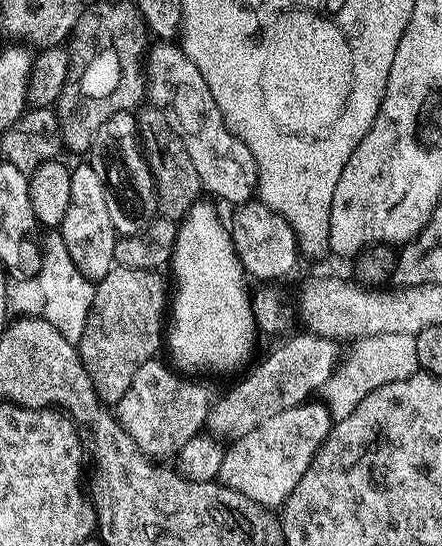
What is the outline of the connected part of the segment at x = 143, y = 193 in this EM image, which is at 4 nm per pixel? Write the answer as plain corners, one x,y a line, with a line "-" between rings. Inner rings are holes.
129,111
113,113
99,127
93,140
92,152
109,153
109,166
104,166
103,176
107,191
107,211
118,234
140,233
158,212
159,198
155,173
151,168
139,140
139,121
-
157,209
157,210
156,210

